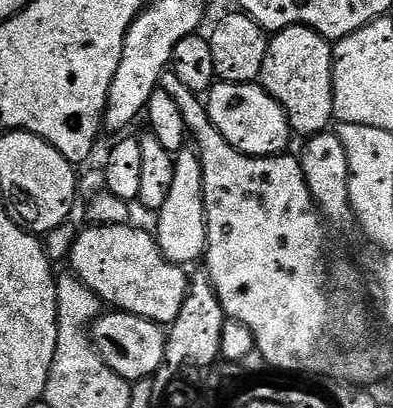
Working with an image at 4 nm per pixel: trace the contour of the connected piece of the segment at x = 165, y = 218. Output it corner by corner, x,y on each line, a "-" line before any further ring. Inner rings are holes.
185,148
174,155
173,185
169,188
169,200
157,211
153,237
162,254
171,263
189,266
189,263
204,257
207,249
207,217
203,199
201,160
194,149

